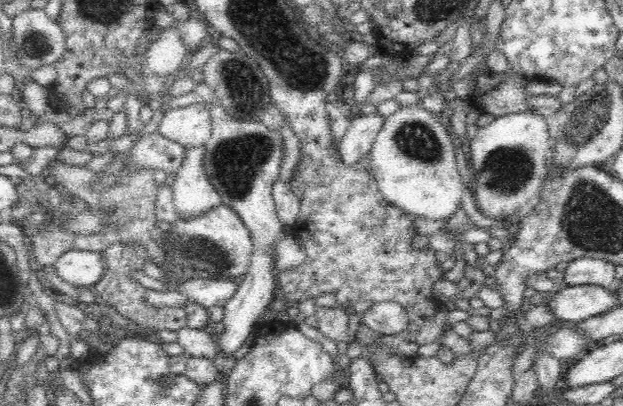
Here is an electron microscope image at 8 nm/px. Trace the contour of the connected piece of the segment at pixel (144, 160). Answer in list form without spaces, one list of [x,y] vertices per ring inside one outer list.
[[[159,132],[141,138],[129,151],[129,166],[162,168],[167,174],[176,173],[184,160],[184,147],[164,138]]]

